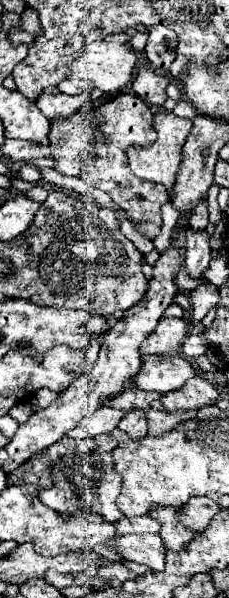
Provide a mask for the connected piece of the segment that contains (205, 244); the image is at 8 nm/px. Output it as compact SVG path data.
M185 230L185 252L183 252L183 258L185 258L185 270L187 274L191 276L203 276L203 270L209 266L209 232L207 230Z

